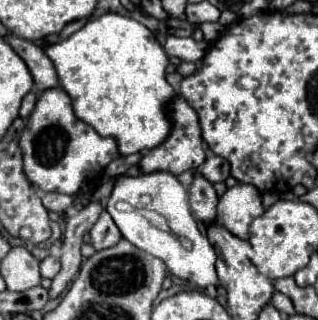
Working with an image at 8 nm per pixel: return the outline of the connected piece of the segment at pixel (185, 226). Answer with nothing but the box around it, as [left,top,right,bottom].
[104,171,218,289]

